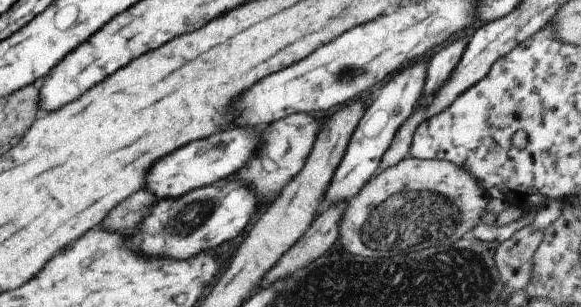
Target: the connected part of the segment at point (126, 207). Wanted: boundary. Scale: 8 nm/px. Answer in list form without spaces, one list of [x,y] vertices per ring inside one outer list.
[[[141,188],[128,198],[120,201],[113,207],[113,213],[109,211],[105,219],[101,221],[101,229],[109,229],[109,233],[134,228],[147,214],[152,205],[158,200],[154,193]]]

